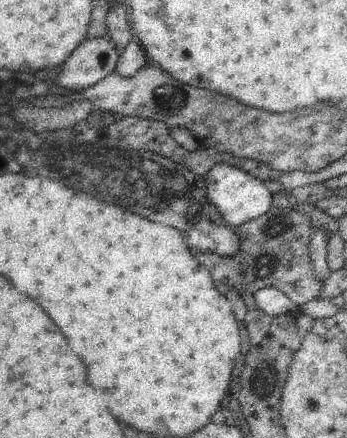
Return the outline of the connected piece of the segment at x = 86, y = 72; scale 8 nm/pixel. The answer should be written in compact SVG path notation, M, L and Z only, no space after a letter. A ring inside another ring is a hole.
M109 35L85 39L62 65L54 84L74 92L93 87L114 72L119 56Z

